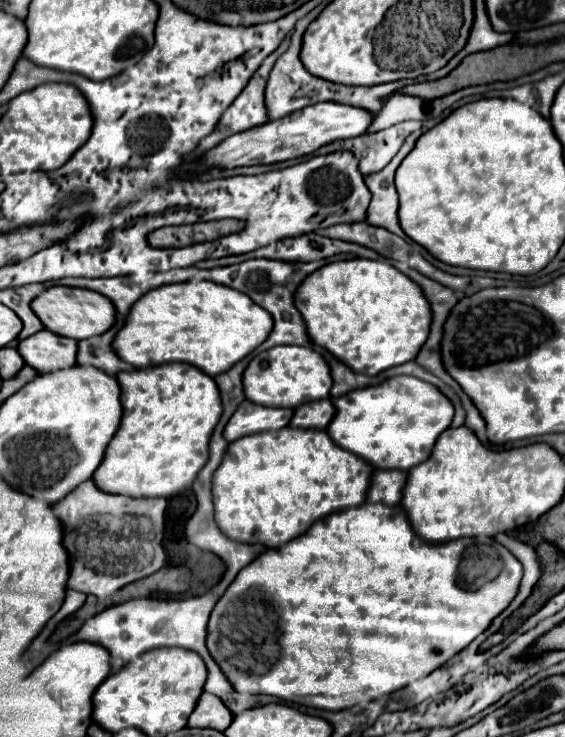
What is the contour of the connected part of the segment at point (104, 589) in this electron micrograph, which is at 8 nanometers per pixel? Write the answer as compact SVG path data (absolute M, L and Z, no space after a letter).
M88 480L86 484L80 484L74 492L70 492L52 508L64 526L64 546L70 554L68 588L72 590L106 598L112 596L116 590L124 588L126 584L158 572L168 562L166 552L162 548L166 498L128 498L120 494L108 494L100 490L94 484L94 480Z

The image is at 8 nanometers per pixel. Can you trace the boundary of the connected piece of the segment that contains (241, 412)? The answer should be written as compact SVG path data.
M244 400L228 420L224 436L228 442L234 442L242 436L250 436L266 430L280 430L290 424L292 416L294 416L292 408L270 408Z

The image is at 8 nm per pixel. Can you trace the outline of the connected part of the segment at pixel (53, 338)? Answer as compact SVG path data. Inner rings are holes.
M42 330L22 340L18 344L18 350L22 352L22 358L28 366L44 374L66 366L74 366L78 354L78 340L58 336L50 330Z

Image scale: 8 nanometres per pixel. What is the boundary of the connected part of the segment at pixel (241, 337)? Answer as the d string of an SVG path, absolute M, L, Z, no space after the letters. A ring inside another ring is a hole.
M186 280L180 284L168 284L150 290L146 296L142 296L142 300L138 300L138 304L130 310L126 324L118 332L112 346L124 362L136 368L158 366L164 362L188 362L208 376L218 376L238 360L246 358L252 350L256 350L270 336L272 326L274 322L270 312L254 304L246 294L210 280Z

